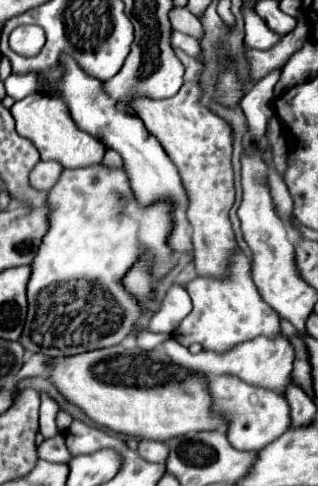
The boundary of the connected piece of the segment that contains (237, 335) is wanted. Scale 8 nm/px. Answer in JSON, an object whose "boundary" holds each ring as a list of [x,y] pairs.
{"boundary":[[[242,250],[234,256],[232,276],[228,280],[198,276],[186,286],[186,290],[192,298],[194,308],[174,330],[174,340],[180,342],[182,346],[200,344],[202,350],[206,352],[226,354],[236,344],[248,342],[252,338],[258,338],[258,336],[278,338],[280,336],[280,316],[260,298],[250,276],[246,254]]]}

